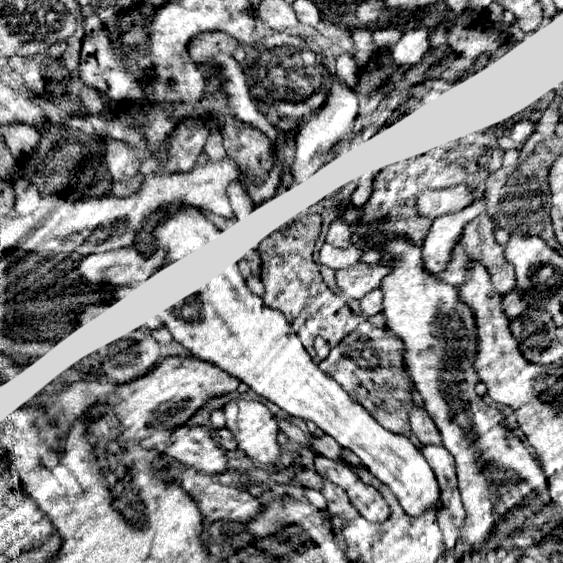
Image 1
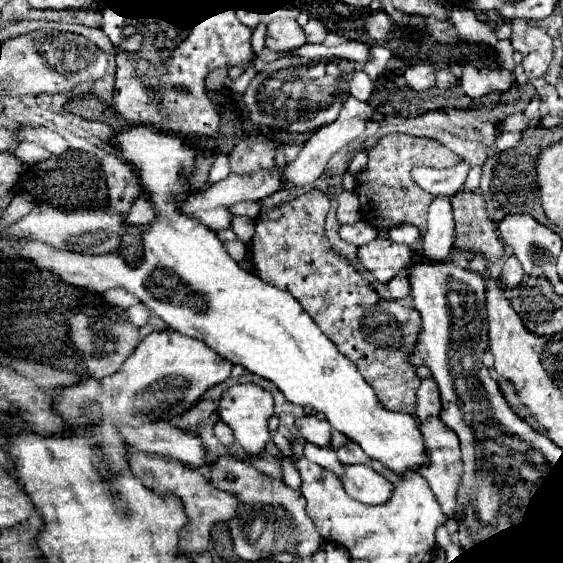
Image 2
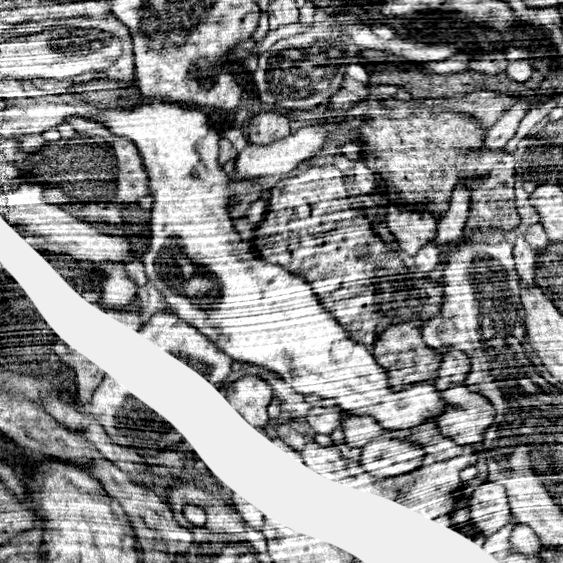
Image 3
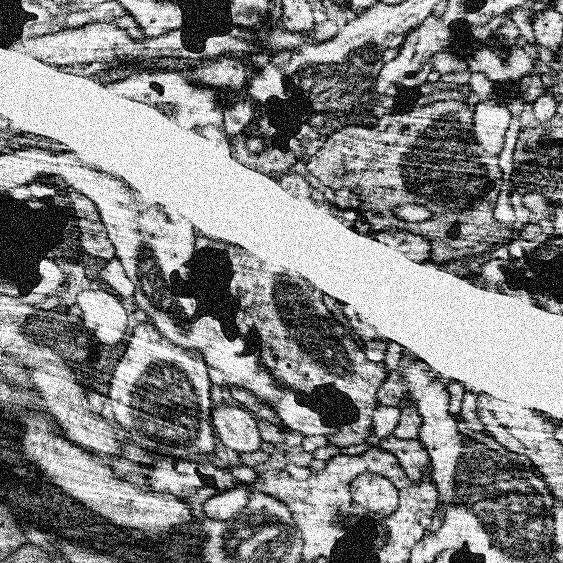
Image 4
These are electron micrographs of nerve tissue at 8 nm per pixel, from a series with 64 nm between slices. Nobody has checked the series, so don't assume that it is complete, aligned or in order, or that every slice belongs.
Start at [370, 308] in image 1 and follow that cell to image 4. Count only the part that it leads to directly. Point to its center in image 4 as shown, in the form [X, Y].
[375, 353]

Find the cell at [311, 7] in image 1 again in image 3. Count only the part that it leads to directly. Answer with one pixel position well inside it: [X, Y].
[306, 15]

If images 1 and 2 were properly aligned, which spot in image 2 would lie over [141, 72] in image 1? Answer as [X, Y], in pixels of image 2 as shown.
[159, 109]

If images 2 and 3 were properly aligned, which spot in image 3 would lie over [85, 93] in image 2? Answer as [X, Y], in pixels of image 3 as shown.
[94, 80]

